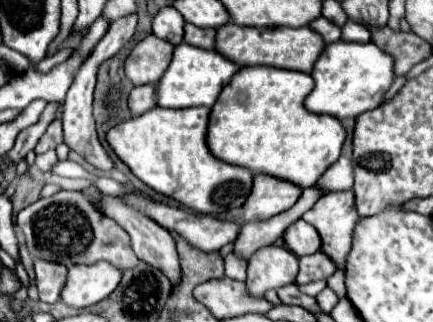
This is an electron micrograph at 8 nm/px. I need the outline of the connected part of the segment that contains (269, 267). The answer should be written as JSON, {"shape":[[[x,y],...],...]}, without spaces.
{"shape":[[[262,247],[248,261],[248,291],[262,297],[264,291],[294,283],[298,275],[298,257],[286,247]]]}

